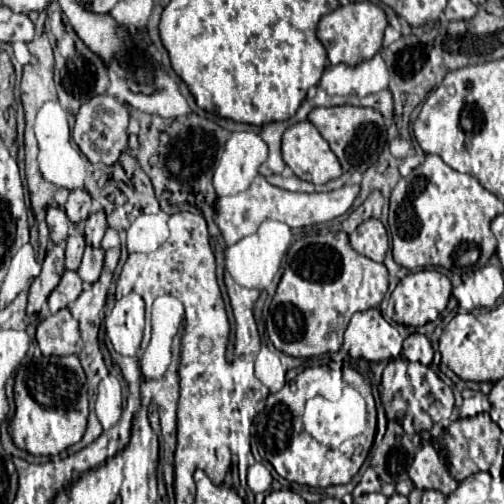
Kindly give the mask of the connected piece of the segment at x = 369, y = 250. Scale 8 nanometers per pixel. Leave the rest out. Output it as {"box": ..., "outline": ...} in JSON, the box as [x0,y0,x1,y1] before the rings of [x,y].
{"box":[349,218,389,262],"outline":[[[369,218],[363,224],[359,224],[355,228],[355,232],[349,234],[349,240],[351,240],[353,250],[357,250],[359,254],[363,254],[375,262],[383,262],[387,248],[389,248],[387,230],[381,224],[381,220],[377,220],[377,218]]]}

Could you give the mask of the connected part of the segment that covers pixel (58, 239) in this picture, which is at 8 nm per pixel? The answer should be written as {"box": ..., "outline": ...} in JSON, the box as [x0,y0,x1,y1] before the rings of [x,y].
{"box":[47,208,71,244],"outline":[[[49,208],[47,210],[47,224],[49,224],[53,244],[61,244],[67,240],[67,232],[69,232],[71,222],[67,220],[67,216],[61,208]]]}

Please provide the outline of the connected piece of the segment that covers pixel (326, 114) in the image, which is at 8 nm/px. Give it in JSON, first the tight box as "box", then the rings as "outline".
{"box":[309,106,387,172],"outline":[[[333,106],[333,108],[313,108],[309,122],[321,132],[321,136],[331,144],[331,150],[339,158],[345,172],[365,172],[373,166],[387,142],[387,128],[383,124],[381,112],[361,106]]]}

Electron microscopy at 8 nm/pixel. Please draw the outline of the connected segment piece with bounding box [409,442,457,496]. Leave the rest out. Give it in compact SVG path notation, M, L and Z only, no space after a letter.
M421 442L409 468L409 478L419 490L431 488L443 492L445 496L457 488L457 480L449 474L449 468L439 460L437 450L429 442Z

